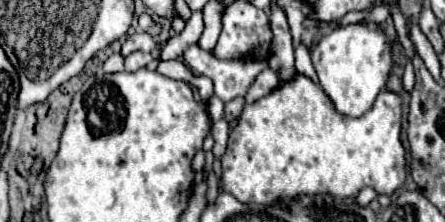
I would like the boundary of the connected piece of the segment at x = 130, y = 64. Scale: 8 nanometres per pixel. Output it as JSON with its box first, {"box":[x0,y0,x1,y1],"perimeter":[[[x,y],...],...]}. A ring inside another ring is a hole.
{"box":[125,52,153,72],"perimeter":[[[133,52],[133,54],[129,54],[129,56],[125,58],[125,70],[127,70],[127,72],[137,72],[139,68],[147,66],[151,60],[153,60],[153,58],[151,58],[149,52]]]}

